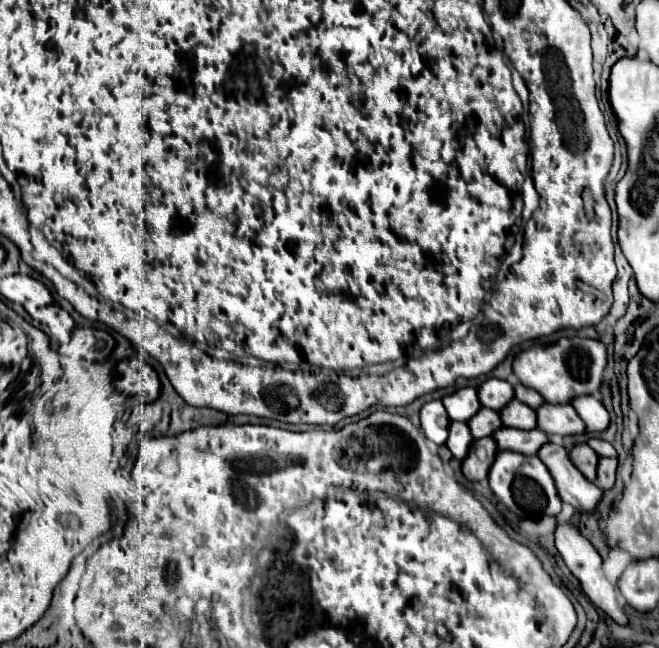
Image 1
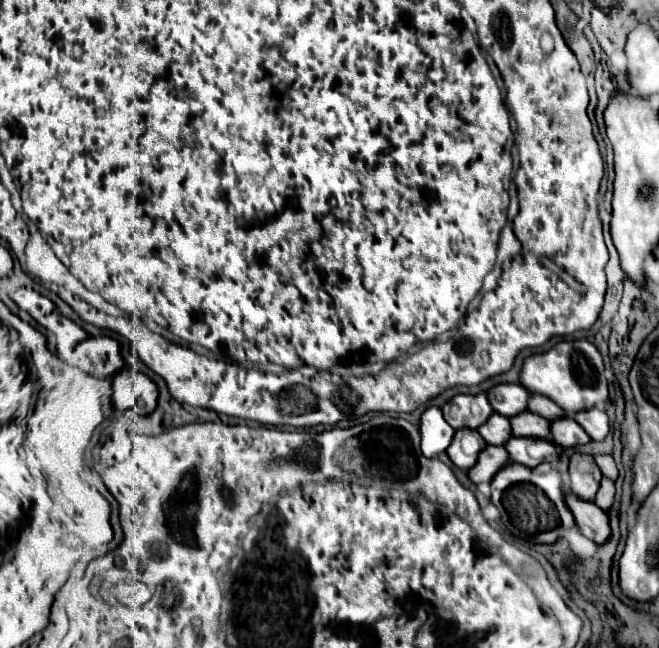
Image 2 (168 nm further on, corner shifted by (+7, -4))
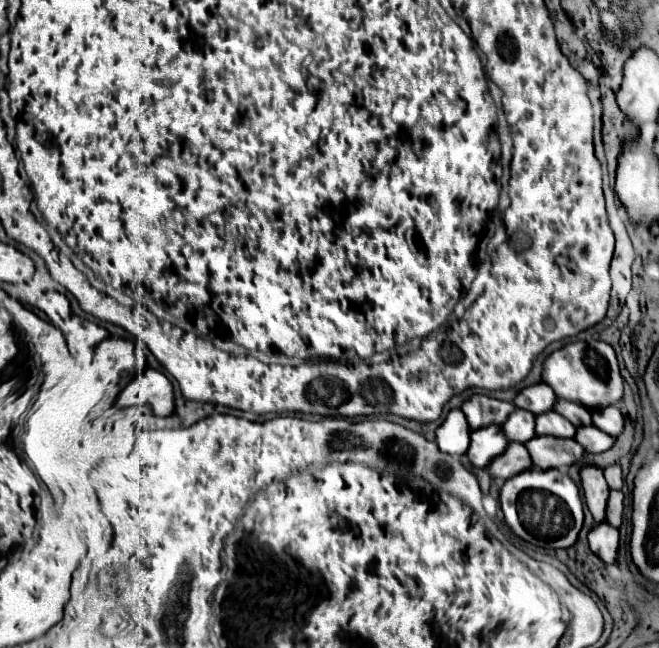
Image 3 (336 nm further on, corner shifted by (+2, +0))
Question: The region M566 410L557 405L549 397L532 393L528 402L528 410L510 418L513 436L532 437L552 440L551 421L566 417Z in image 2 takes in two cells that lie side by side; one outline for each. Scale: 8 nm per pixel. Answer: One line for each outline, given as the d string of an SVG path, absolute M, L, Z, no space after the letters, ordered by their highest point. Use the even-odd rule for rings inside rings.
M532 393L528 402L528 411L537 413L549 421L556 421L562 417L568 416L566 410L557 405L556 401L552 401L549 397L539 393Z
M525 410L509 419L513 436L552 440L551 421Z

